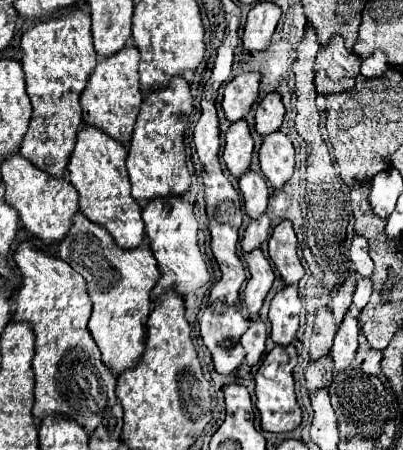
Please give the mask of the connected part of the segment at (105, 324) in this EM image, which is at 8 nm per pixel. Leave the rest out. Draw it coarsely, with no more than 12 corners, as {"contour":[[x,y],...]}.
{"contour":[[83,212],[57,256],[89,286],[89,332],[119,376],[145,348],[157,260]]}

